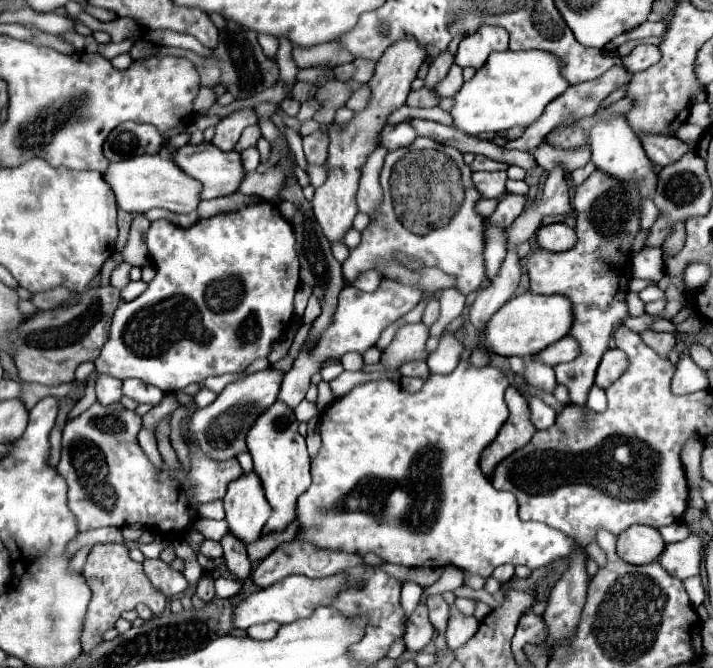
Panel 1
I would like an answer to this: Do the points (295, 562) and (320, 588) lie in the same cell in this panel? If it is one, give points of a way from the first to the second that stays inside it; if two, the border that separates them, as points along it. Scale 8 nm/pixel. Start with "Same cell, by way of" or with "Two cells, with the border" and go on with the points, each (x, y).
Two cells, with the border (261, 588), (267, 588), (274, 582), (294, 574), (320, 579), (340, 573)

